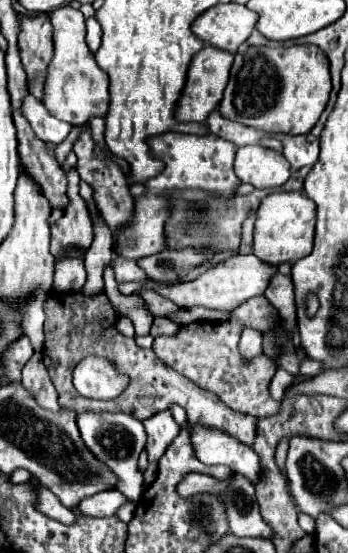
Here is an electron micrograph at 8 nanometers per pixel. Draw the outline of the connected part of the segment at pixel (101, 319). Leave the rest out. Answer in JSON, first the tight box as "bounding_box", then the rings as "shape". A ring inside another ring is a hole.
{"bounding_box":[43,290,255,444],"shape":[[[51,290],[49,296],[43,302],[45,310],[45,350],[43,358],[51,370],[51,382],[59,394],[59,404],[69,406],[75,412],[83,410],[109,410],[109,412],[129,412],[137,416],[137,420],[147,420],[157,412],[163,412],[169,408],[169,404],[181,404],[187,410],[189,420],[197,420],[205,426],[215,426],[223,432],[229,432],[233,438],[245,444],[253,444],[255,438],[255,416],[245,416],[241,412],[233,412],[213,392],[207,392],[193,382],[189,382],[185,376],[175,372],[173,368],[165,366],[153,350],[143,350],[135,346],[133,338],[121,336],[115,328],[119,314],[111,306],[109,298],[105,294],[95,294],[95,296],[85,296],[81,290],[79,292],[55,292]],[[87,354],[97,354],[97,356],[107,356],[117,364],[117,368],[131,378],[129,388],[115,400],[89,400],[83,398],[77,390],[73,390],[71,376],[73,368],[79,364],[81,358]]]}

